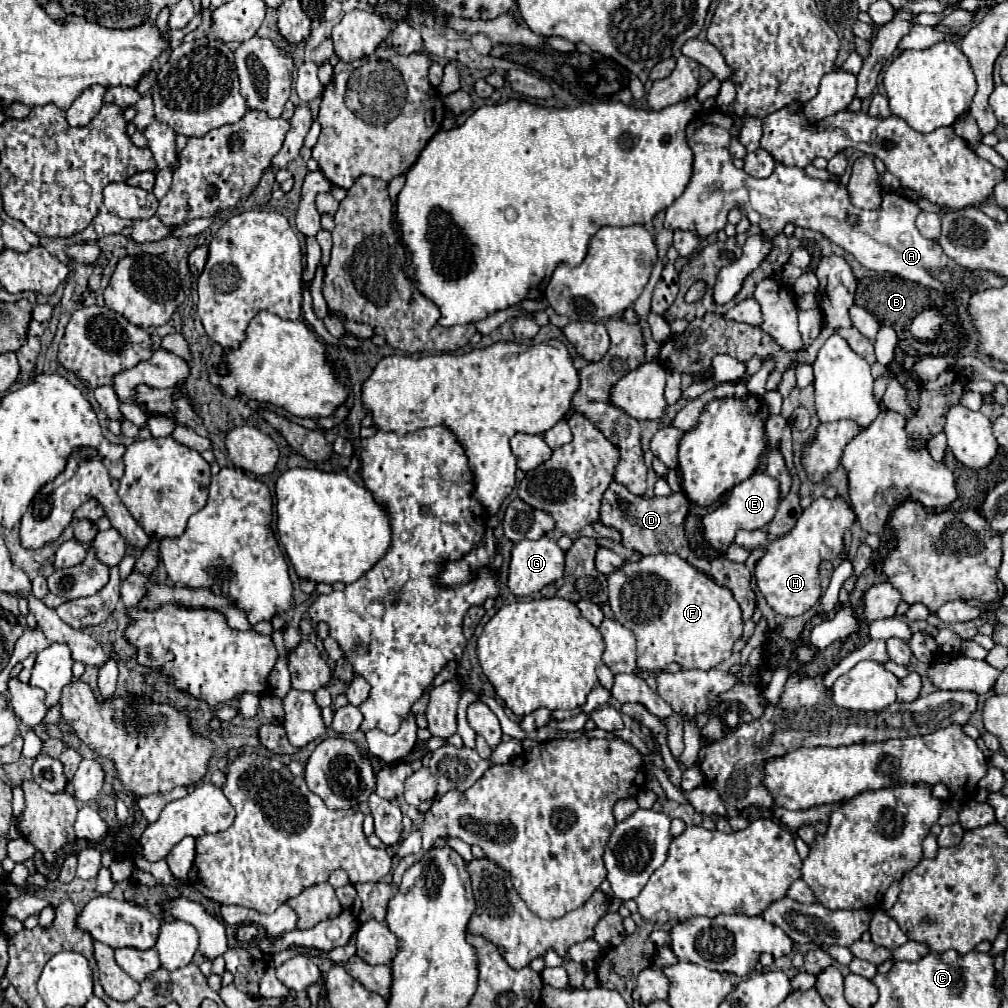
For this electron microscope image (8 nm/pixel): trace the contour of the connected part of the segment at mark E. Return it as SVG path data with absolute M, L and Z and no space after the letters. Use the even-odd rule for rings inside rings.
M755 472L751 478L743 480L741 484L737 484L731 490L725 504L721 504L717 510L713 510L711 514L707 514L703 518L703 536L713 548L717 548L719 552L725 552L735 538L735 530L739 530L739 528L759 530L759 528L767 526L773 520L779 502L781 502L779 480L771 478L765 472Z

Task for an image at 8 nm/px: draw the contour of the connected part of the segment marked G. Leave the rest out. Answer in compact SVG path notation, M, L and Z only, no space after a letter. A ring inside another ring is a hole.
M521 540L511 552L509 590L515 596L531 596L563 576L565 554L555 540Z

